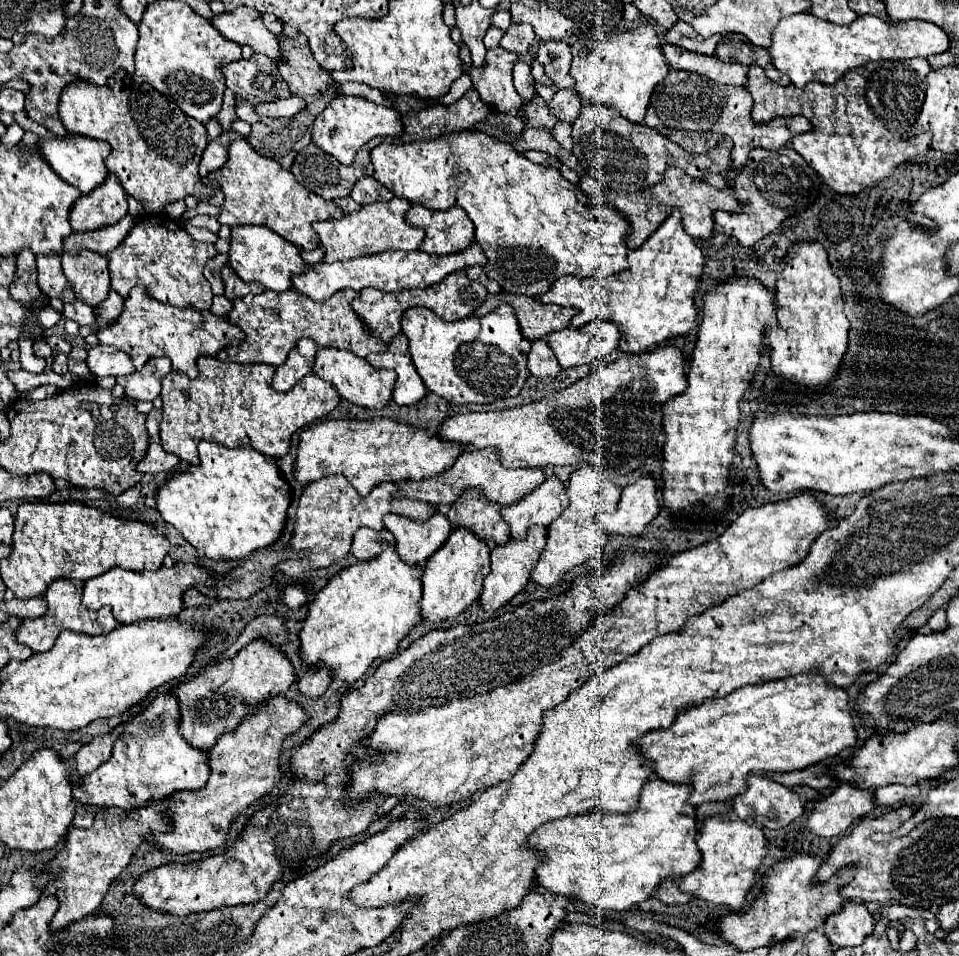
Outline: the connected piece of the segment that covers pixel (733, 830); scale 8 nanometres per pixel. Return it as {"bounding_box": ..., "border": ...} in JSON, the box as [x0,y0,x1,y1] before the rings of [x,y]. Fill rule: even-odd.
{"bounding_box":[681,815,767,911],"border":[[[711,815],[705,819],[703,829],[697,837],[697,847],[705,859],[699,867],[681,879],[681,891],[691,893],[703,901],[715,905],[729,905],[731,911],[739,911],[745,903],[747,893],[755,887],[755,873],[767,855],[767,839],[761,827],[747,825],[737,817]]]}

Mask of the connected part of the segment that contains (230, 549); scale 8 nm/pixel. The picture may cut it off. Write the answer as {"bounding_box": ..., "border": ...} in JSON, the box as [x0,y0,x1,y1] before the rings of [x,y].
{"bounding_box":[157,441,291,561],"border":[[[211,441],[199,443],[199,459],[199,467],[191,467],[189,473],[179,473],[159,485],[157,509],[165,523],[171,523],[195,549],[201,549],[209,559],[215,561],[241,559],[257,549],[273,545],[285,529],[287,509],[291,505],[291,487],[275,461],[265,459],[265,455],[251,447],[227,449]]]}

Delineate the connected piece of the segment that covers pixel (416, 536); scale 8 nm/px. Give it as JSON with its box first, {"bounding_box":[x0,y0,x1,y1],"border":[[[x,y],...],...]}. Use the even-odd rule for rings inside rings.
{"bounding_box":[385,511,451,567],"border":[[[437,511],[429,521],[413,521],[413,519],[403,519],[401,515],[385,515],[385,529],[393,533],[393,537],[397,539],[397,553],[403,559],[403,563],[415,567],[419,563],[425,563],[435,551],[439,551],[443,547],[443,543],[447,541],[451,527],[447,527],[447,517]]]}

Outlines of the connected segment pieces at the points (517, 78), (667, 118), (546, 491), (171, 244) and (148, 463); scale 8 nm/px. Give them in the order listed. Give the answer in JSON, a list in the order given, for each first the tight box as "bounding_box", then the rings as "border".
[{"bounding_box":[513,61,535,103],"border":[[[517,61],[513,67],[513,85],[519,91],[521,99],[525,103],[531,103],[535,99],[535,87],[533,87],[533,75],[531,67],[525,61]]]},{"bounding_box":[643,69,755,169],"border":[[[671,69],[669,75],[655,87],[643,123],[651,129],[657,129],[661,135],[693,155],[709,153],[725,137],[729,137],[733,141],[733,165],[743,169],[749,157],[747,139],[751,139],[751,131],[755,131],[751,109],[753,99],[745,87],[719,85],[711,79],[703,79],[701,75]]]},{"bounding_box":[501,475,567,539],"border":[[[551,475],[525,499],[515,505],[503,507],[501,515],[511,529],[511,539],[525,539],[527,531],[533,525],[547,529],[565,509],[567,495],[563,491],[563,483],[555,475]]]},{"bounding_box":[109,215,217,309],"border":[[[151,215],[139,221],[127,239],[109,253],[109,273],[111,273],[111,289],[119,293],[123,299],[129,297],[129,291],[137,285],[145,287],[147,295],[161,303],[169,303],[175,307],[195,307],[195,309],[211,309],[211,287],[203,277],[203,267],[209,259],[217,255],[215,245],[193,241],[185,229],[167,215]]]},{"bounding_box":[137,443,179,475],"border":[[[151,443],[147,457],[137,465],[139,473],[149,473],[149,475],[159,475],[159,473],[167,473],[173,471],[179,465],[179,457],[165,453],[161,443]]]}]

